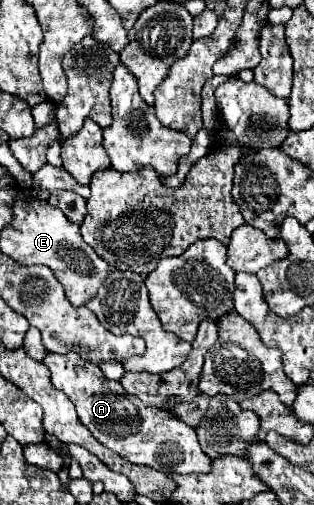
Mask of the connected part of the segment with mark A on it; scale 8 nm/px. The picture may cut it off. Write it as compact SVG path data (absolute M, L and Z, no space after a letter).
M47 353L43 363L51 371L51 383L73 401L81 423L111 451L135 465L147 465L165 473L207 473L211 469L211 459L201 451L193 427L163 409L143 405L139 397L125 393L119 381L111 383L99 367L83 361L77 353Z

